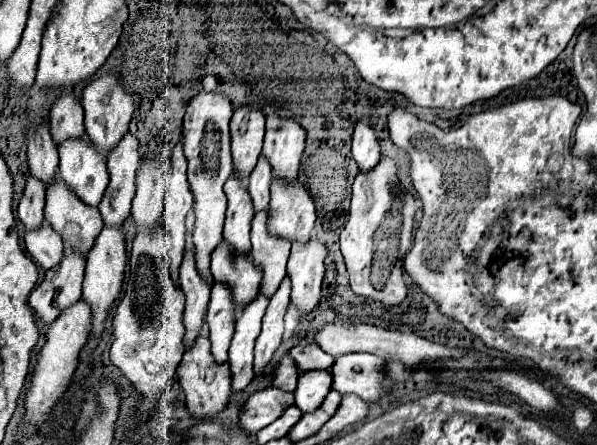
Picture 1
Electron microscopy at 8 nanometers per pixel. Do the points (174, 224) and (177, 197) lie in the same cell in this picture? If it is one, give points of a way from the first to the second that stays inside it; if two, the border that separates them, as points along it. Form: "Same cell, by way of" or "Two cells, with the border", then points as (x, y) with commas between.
Same cell, by way of (178, 210)

